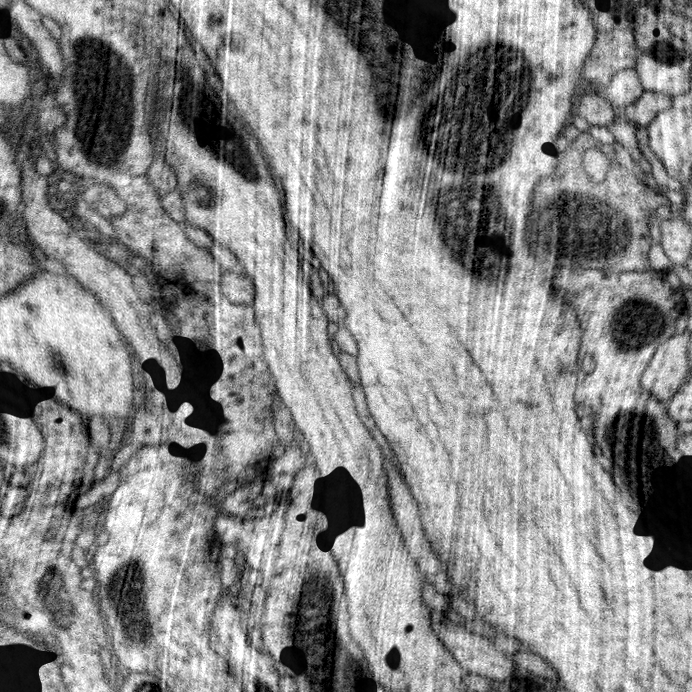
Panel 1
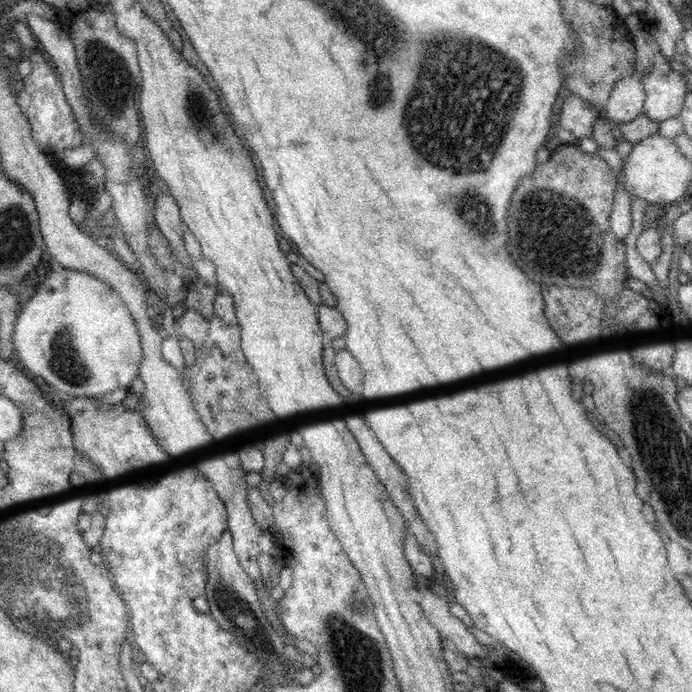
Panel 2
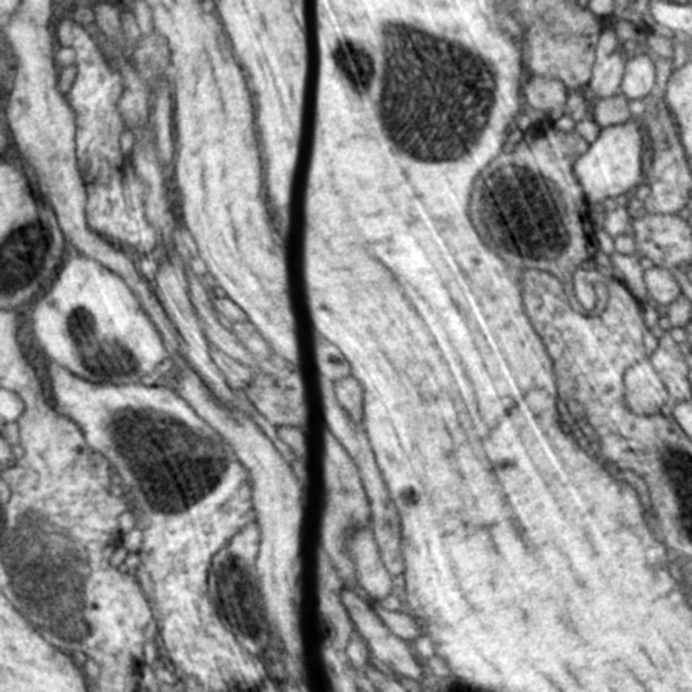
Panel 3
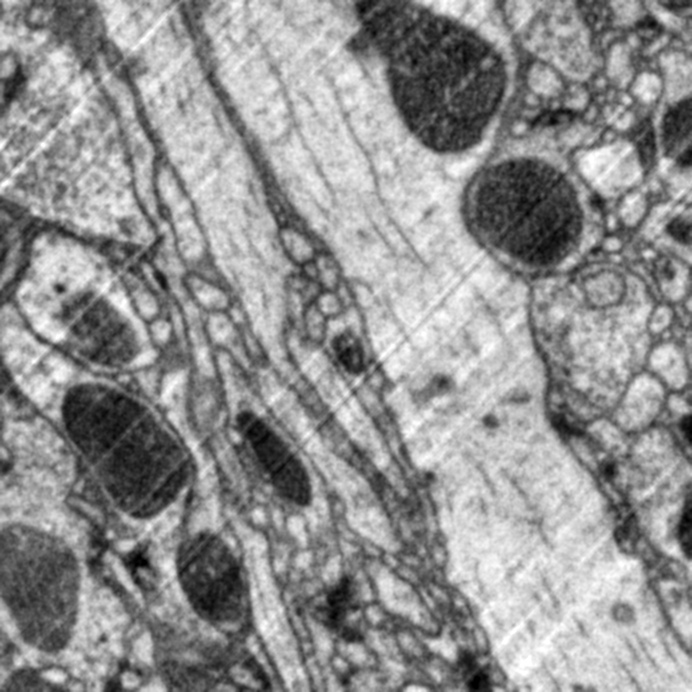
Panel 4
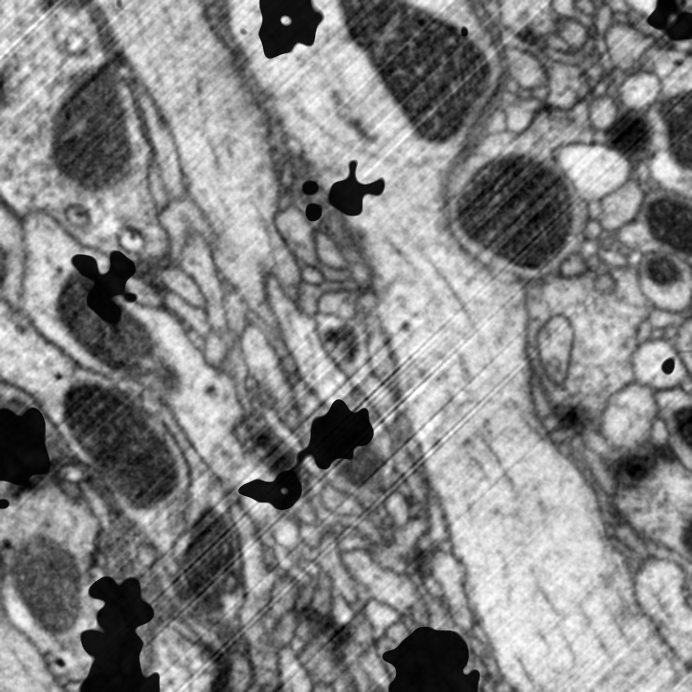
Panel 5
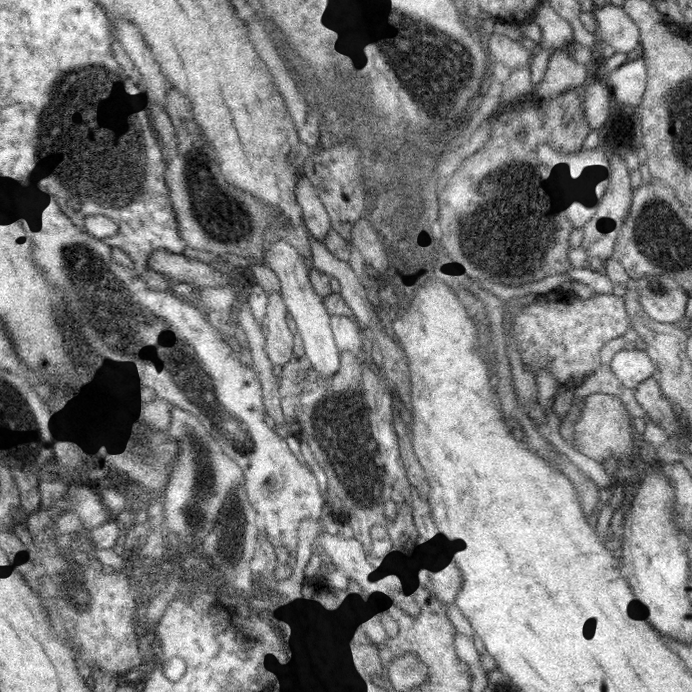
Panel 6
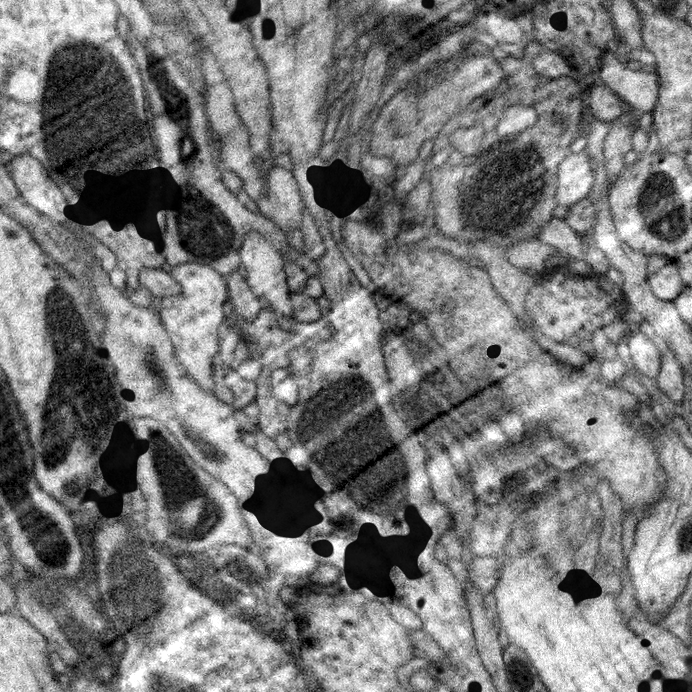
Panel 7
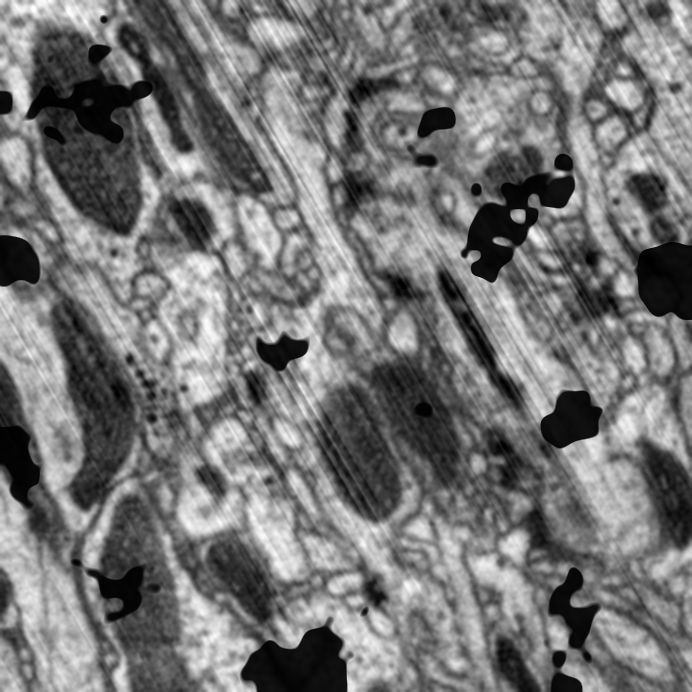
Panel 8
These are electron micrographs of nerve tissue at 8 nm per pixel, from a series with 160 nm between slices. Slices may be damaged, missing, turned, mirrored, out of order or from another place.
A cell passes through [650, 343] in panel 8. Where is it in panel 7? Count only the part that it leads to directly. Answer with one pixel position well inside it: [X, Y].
[671, 382]

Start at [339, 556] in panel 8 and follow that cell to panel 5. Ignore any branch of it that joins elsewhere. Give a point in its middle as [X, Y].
[385, 586]

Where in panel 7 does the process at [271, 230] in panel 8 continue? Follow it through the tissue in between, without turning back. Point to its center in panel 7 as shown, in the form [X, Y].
[266, 277]

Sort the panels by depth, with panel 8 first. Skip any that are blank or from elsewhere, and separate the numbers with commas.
8, 7, 6, 5, 4, 3, 2, 1

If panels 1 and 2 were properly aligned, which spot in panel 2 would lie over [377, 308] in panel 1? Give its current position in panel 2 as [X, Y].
[382, 316]

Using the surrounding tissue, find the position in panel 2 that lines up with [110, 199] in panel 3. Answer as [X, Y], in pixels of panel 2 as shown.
[85, 198]

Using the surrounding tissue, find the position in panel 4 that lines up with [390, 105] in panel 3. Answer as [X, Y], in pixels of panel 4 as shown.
[404, 95]

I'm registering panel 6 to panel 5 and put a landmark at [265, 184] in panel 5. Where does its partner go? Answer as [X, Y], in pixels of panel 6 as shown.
[287, 178]

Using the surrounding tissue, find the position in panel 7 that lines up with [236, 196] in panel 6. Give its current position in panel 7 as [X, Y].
[219, 211]

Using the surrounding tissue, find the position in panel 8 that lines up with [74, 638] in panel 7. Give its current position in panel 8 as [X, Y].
[70, 634]

